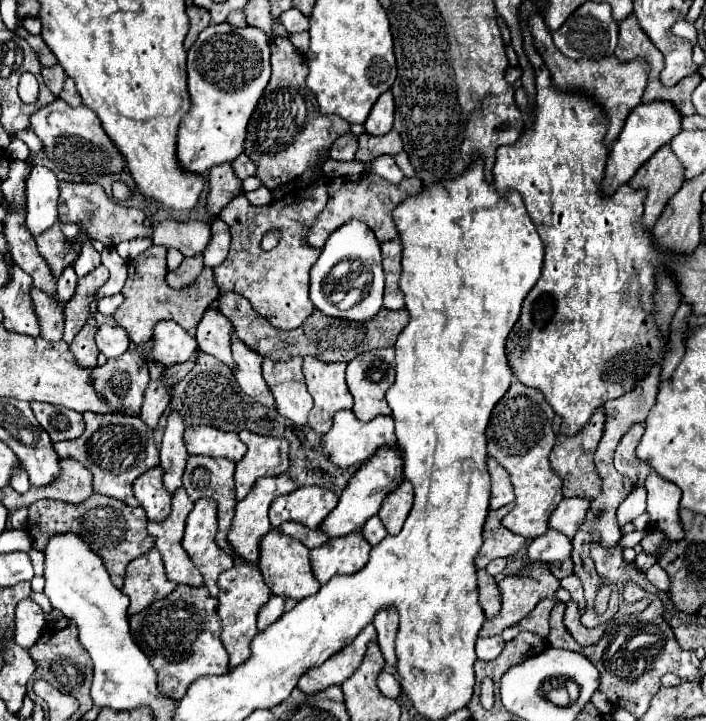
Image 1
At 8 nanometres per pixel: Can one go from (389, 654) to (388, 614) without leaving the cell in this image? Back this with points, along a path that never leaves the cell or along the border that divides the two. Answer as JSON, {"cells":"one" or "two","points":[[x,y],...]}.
{"cells":"one","points":[[390,633]]}

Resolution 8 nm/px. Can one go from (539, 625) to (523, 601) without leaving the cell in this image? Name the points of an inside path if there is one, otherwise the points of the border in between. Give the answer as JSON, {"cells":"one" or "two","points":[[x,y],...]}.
{"cells":"two","points":[[501,635],[508,627],[513,627],[520,623],[542,599],[555,598]]}

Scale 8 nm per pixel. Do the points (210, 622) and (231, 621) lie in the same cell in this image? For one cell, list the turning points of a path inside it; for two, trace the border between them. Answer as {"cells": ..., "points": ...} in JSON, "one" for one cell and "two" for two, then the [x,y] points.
{"cells":"two","points":[[217,598],[217,614],[220,616],[221,619],[220,639],[221,642],[224,644],[225,650],[228,652],[231,669]]}

